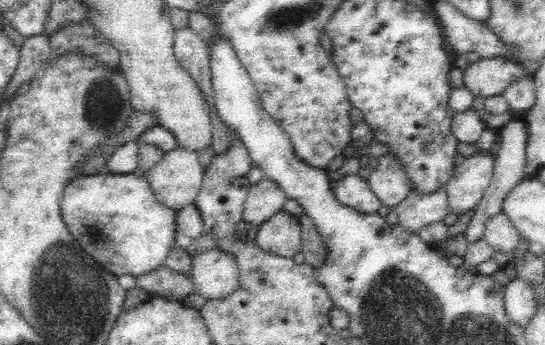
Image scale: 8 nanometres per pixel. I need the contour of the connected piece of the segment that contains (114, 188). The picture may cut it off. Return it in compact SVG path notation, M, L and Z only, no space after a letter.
M135 173L79 176L65 185L62 196L59 197L59 206L66 227L75 236L75 240L81 244L81 248L89 256L93 256L105 270L109 270L117 276L133 274L138 277L165 266L165 260L171 254L171 248L177 240L176 210L163 206L155 198L148 180Z

